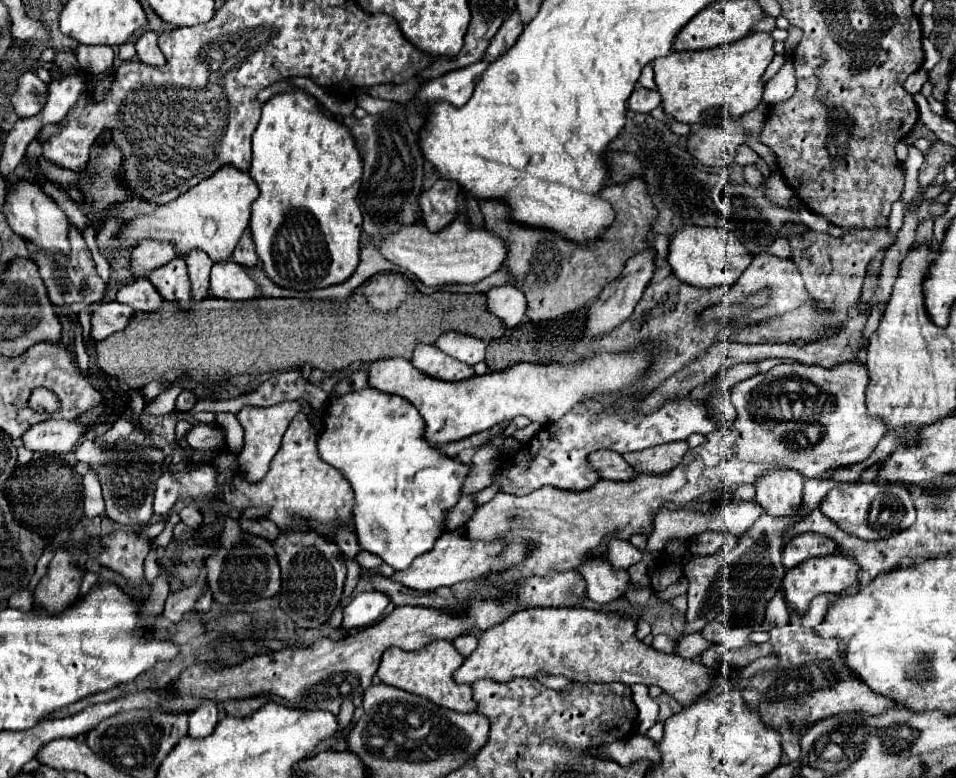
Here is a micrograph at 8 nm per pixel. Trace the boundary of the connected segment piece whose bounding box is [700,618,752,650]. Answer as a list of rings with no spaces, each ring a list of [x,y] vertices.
[[[717,618],[712,623],[708,623],[706,629],[700,631],[704,639],[714,641],[712,643],[723,645],[731,650],[748,648],[748,645],[750,645],[748,637],[751,632],[750,627],[734,627]]]

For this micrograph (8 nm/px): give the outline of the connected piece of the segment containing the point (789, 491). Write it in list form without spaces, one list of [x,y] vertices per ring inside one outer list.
[[[778,469],[756,481],[756,501],[772,517],[792,515],[802,503],[804,479],[794,469]]]

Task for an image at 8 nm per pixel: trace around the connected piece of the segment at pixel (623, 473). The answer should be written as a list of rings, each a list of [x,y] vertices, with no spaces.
[[[598,451],[590,455],[590,465],[604,477],[612,481],[632,481],[636,477],[634,469],[624,461],[622,455],[614,451]]]

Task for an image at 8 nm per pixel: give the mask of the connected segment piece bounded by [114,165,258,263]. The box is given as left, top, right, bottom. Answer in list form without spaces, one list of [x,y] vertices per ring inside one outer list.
[[[232,165],[222,167],[214,177],[200,181],[194,189],[186,191],[178,199],[160,205],[156,211],[146,215],[136,215],[126,221],[126,225],[120,227],[116,233],[116,245],[114,249],[134,249],[146,239],[172,243],[176,249],[176,257],[186,257],[190,251],[198,249],[208,253],[208,257],[214,263],[228,261],[234,253],[234,247],[238,245],[238,239],[242,237],[244,229],[250,223],[252,209],[250,205],[258,197],[258,187],[254,185],[254,179],[246,171],[238,171]]]

